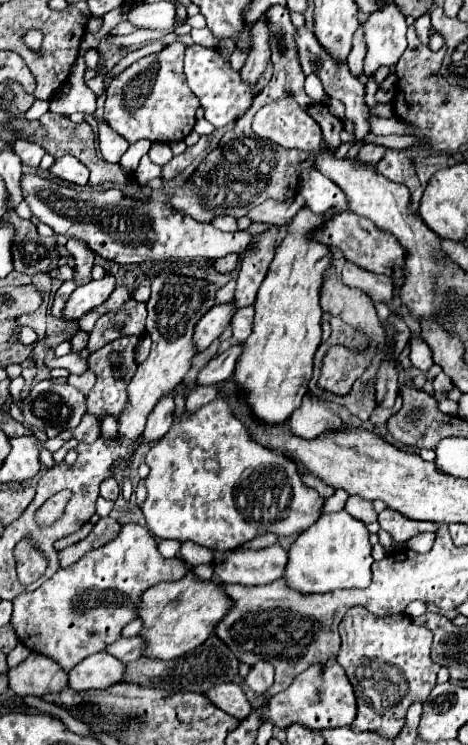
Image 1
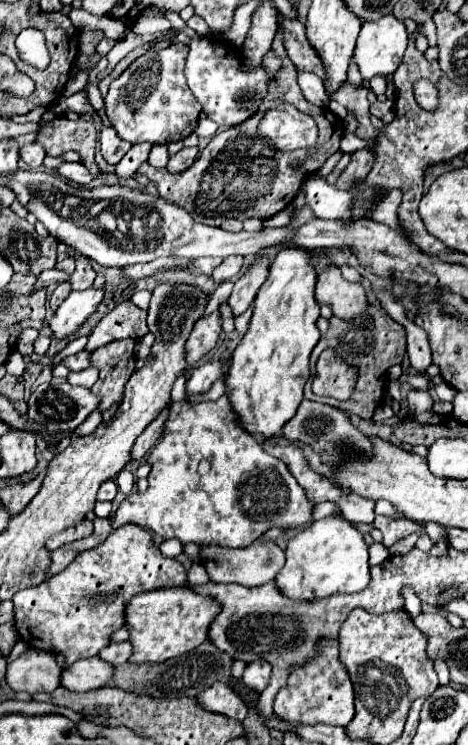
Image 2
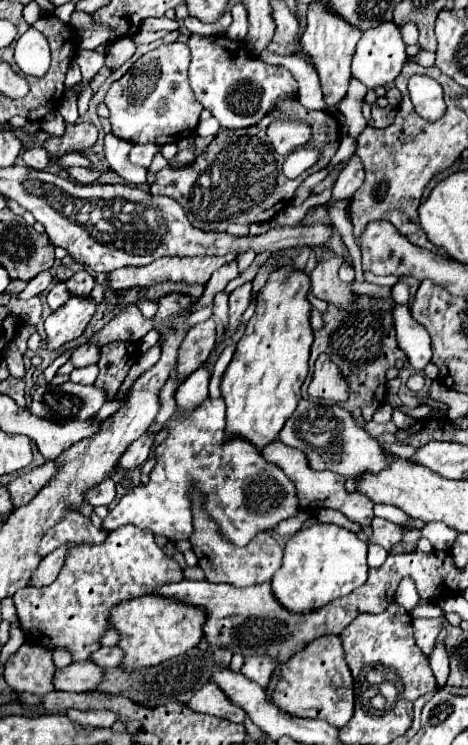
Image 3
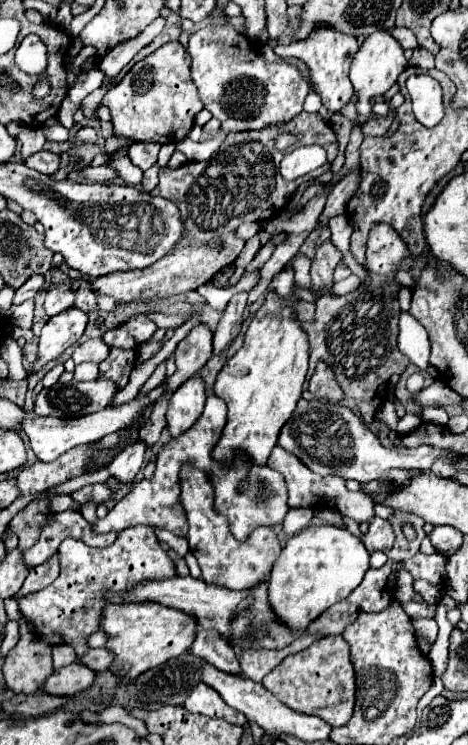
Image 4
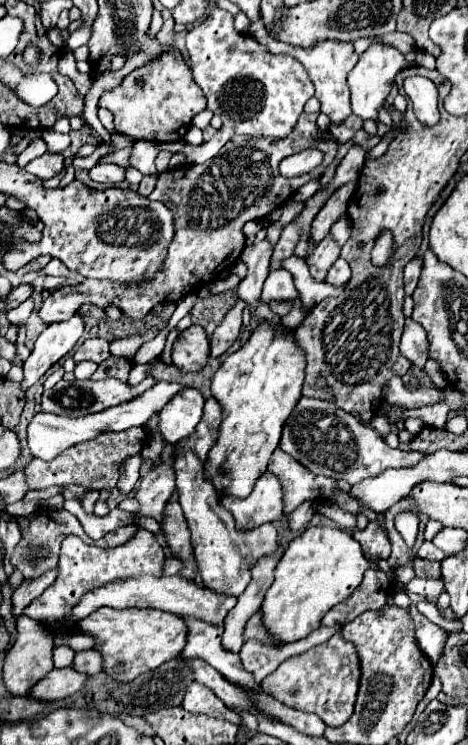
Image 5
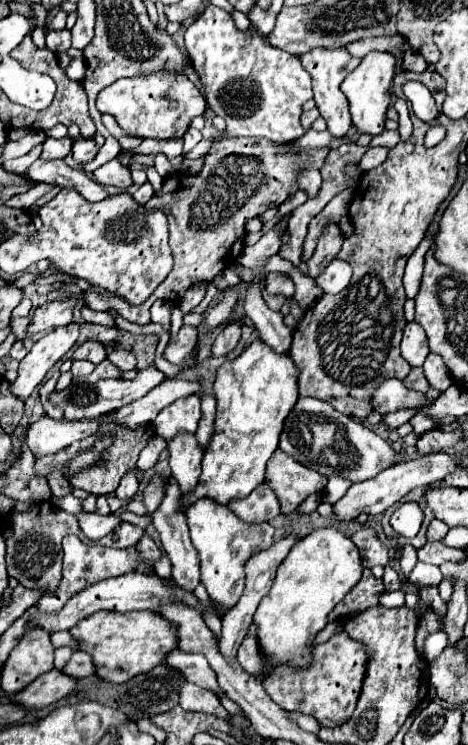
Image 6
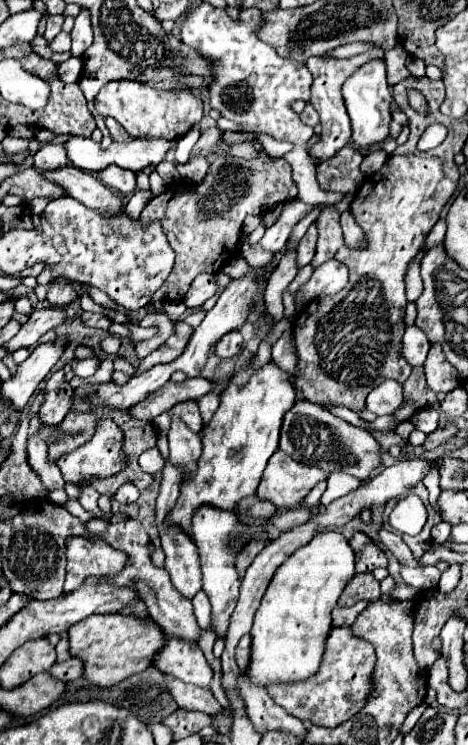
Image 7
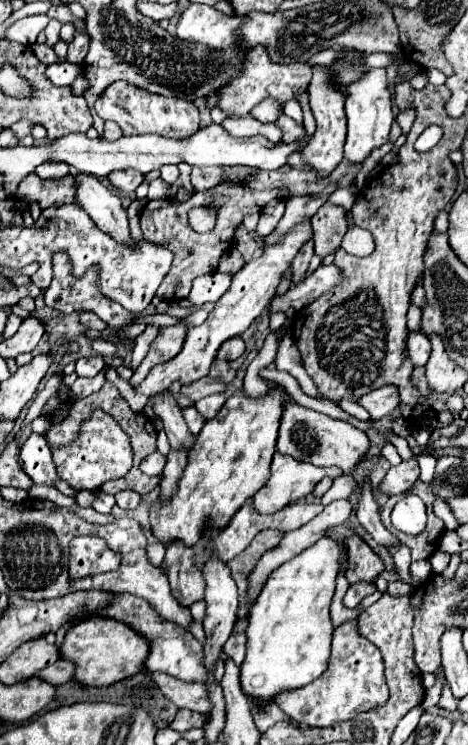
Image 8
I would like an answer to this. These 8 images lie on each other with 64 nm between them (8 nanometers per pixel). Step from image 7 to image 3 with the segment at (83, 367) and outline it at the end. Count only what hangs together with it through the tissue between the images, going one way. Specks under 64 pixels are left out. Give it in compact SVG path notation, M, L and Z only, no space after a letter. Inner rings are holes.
M84 366L84 368L74 368L70 380L78 384L94 384L96 376L98 376L98 366Z

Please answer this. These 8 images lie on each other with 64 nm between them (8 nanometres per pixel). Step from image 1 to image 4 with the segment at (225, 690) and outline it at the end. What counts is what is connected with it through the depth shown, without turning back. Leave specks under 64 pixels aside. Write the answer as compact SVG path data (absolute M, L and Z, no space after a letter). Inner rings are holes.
M198 684L186 698L184 708L188 712L194 714L204 714L210 718L222 718L230 724L246 724L246 716L242 716L240 712L232 710L230 706L226 706L226 702L222 702L222 698L218 696L218 692L206 684Z

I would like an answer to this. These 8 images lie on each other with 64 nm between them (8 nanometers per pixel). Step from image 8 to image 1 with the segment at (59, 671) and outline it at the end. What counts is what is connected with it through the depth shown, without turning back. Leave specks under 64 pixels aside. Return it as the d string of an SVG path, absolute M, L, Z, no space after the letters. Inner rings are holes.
M140 636L120 638L118 642L112 642L110 646L106 646L106 652L112 654L114 658L118 658L124 664L138 660L142 656L142 650L144 650L144 640Z

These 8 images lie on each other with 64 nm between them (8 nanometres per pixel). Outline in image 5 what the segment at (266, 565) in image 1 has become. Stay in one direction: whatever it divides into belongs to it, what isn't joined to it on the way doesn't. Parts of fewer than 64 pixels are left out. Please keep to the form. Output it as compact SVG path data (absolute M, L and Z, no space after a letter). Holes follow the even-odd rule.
M178 450L174 456L174 472L176 472L176 488L180 494L180 504L184 516L188 520L188 528L192 532L192 548L198 560L198 570L206 588L216 594L240 596L248 582L250 570L264 554L276 550L276 526L262 524L252 530L242 530L236 526L234 516L220 506L218 494L214 486L204 478L204 468L200 458L192 450Z

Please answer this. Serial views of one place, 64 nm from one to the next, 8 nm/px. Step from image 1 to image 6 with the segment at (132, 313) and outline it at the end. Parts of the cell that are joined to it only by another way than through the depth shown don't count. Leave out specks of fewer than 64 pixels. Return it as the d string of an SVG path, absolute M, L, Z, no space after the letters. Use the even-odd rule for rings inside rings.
M114 348L110 354L108 354L108 360L114 362L114 366L122 372L128 372L128 370L134 370L136 368L136 358L132 352L128 350L120 350L120 348Z

